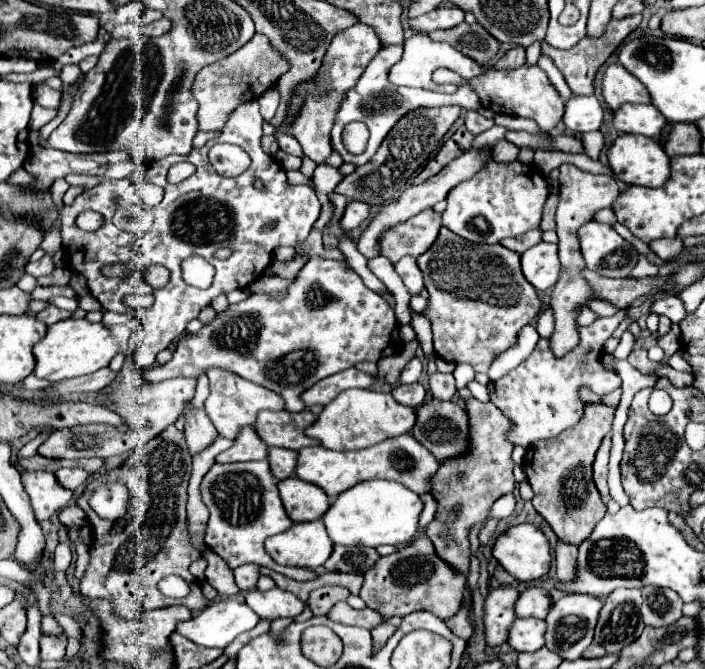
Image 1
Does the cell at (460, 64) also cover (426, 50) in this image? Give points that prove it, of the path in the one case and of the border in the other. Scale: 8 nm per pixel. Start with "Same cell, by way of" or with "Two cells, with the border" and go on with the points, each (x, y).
Same cell, by way of (443, 55)

